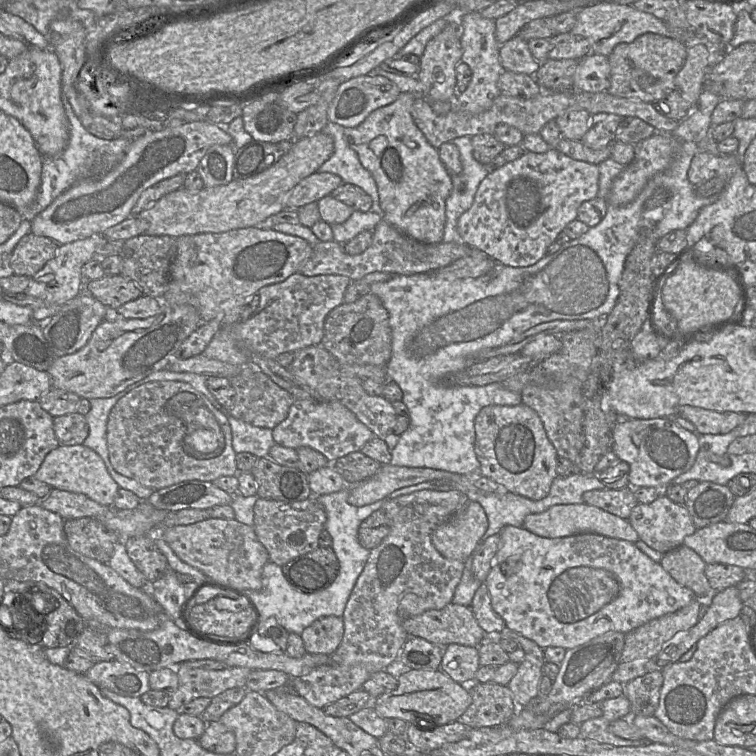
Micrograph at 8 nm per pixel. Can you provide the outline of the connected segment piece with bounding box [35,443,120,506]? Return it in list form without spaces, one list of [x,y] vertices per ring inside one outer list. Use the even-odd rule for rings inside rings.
[[[61,443],[46,455],[35,477],[48,484],[52,489],[84,494],[104,506],[113,506],[120,488],[110,476],[100,455],[84,444],[66,445]]]

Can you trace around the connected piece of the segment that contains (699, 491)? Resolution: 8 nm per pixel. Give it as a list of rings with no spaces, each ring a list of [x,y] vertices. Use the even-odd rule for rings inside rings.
[[[703,481],[688,490],[684,505],[697,530],[725,521],[734,499],[727,485]]]

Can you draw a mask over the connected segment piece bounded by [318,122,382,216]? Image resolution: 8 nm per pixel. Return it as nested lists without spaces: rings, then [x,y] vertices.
[[[328,122],[321,131],[332,137],[334,152],[320,166],[318,172],[336,174],[341,177],[344,183],[354,184],[362,188],[372,198],[370,211],[382,216],[376,182],[371,173],[362,166],[357,153],[349,146],[344,131],[344,127],[332,122]]]

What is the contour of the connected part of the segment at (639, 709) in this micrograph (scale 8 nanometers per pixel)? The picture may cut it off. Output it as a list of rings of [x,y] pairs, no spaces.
[[[653,671],[624,684],[623,695],[630,702],[631,715],[654,716],[662,683],[662,671]]]

